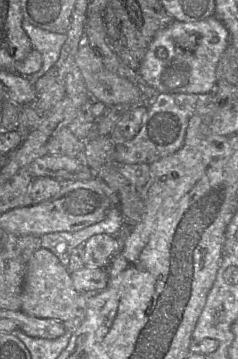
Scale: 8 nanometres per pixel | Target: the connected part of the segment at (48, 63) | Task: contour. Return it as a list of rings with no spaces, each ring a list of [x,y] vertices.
[[[22,20],[22,27],[27,34],[33,49],[42,56],[41,69],[27,78],[31,83],[40,79],[58,60],[61,48],[66,41],[66,34],[54,33],[38,28],[27,20]]]

